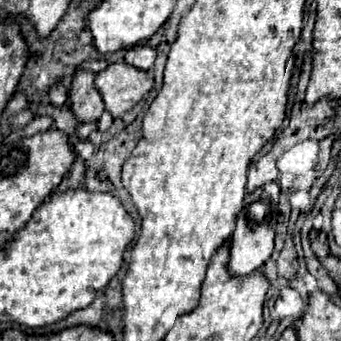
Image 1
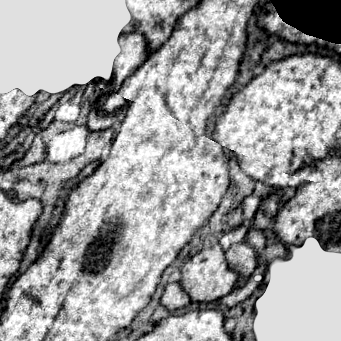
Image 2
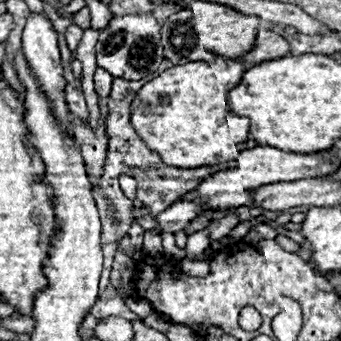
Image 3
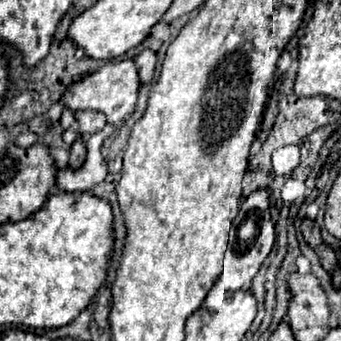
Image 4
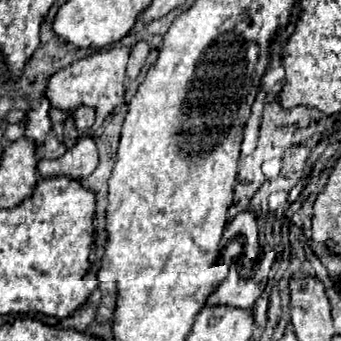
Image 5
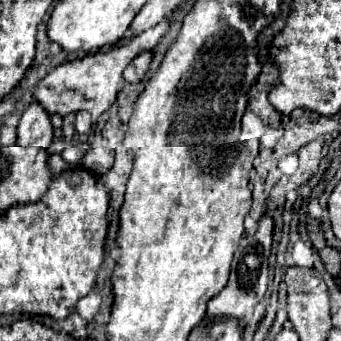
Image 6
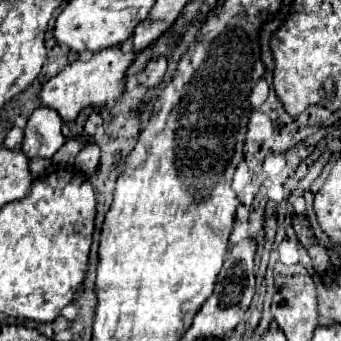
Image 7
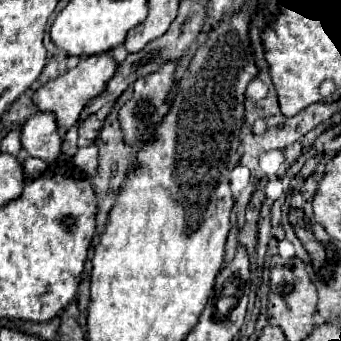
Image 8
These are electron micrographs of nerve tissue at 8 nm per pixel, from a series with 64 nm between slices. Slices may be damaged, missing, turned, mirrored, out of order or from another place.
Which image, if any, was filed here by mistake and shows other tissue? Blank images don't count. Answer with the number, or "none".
3

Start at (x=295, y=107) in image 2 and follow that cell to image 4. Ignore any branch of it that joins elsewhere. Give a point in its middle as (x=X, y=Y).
(x=41, y=272)

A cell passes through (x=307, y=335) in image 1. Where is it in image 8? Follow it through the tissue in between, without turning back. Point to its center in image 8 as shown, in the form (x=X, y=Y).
(x=293, y=298)

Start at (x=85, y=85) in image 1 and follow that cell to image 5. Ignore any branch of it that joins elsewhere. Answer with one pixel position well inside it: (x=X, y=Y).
(x=84, y=118)

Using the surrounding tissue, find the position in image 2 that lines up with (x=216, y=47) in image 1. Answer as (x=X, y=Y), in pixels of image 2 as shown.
(x=100, y=290)

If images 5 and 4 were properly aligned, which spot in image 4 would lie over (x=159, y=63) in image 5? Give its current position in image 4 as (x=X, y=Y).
(x=167, y=73)

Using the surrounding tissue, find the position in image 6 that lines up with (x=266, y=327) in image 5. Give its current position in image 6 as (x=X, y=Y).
(x=267, y=326)

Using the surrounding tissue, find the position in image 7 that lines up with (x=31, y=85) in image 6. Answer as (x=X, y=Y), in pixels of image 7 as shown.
(x=42, y=83)

